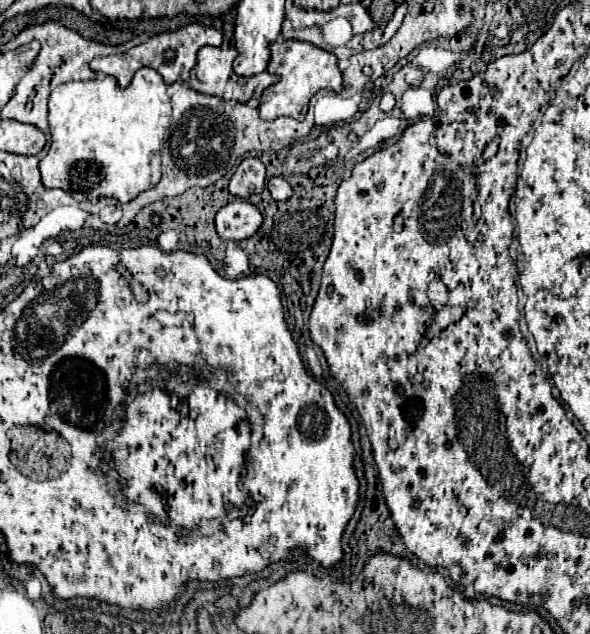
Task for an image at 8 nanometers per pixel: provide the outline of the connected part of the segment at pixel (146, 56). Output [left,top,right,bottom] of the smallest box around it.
[90,25,222,87]

